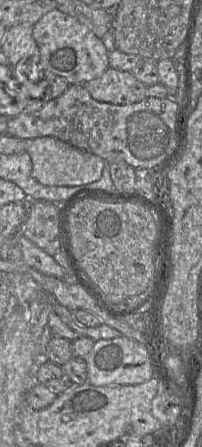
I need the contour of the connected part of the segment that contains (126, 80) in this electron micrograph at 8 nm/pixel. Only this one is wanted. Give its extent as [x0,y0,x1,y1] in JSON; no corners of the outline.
[83,67,148,105]

